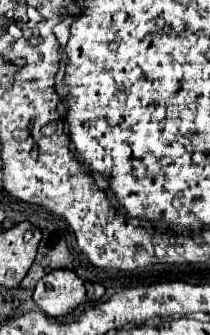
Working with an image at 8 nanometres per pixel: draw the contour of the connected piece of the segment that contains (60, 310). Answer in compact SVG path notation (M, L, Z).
M54 269L44 275L34 291L34 303L50 317L62 317L86 301L86 285L70 269Z

